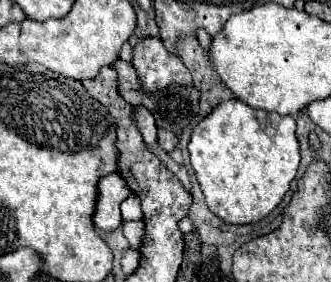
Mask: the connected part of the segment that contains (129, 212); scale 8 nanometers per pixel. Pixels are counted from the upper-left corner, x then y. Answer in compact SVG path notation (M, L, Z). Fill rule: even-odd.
M130 194L130 196L122 202L122 218L124 218L124 220L142 220L142 208L140 208L138 196Z

